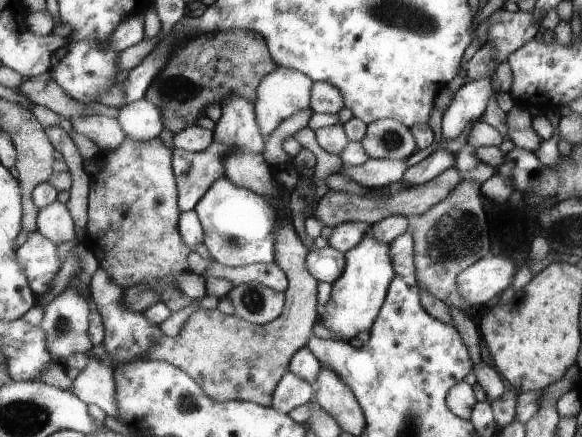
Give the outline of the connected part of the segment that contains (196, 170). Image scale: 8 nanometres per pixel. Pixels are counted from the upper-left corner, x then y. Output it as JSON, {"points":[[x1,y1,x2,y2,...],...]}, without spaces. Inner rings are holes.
{"points":[[233,96,221,102,222,117,213,129,214,140,209,149,203,152,187,152,176,149,174,152,174,171,178,183,179,206,181,212,189,212,213,188,219,178,227,177,227,158,237,152,265,152,265,140,261,133,261,126,257,122,256,103,249,102,249,98]]}

